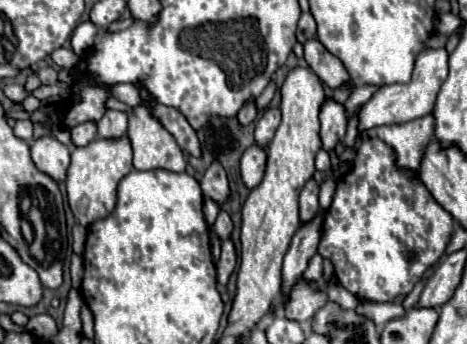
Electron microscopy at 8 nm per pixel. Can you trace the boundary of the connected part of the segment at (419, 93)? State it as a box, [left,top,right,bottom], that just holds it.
[358,50,448,132]

